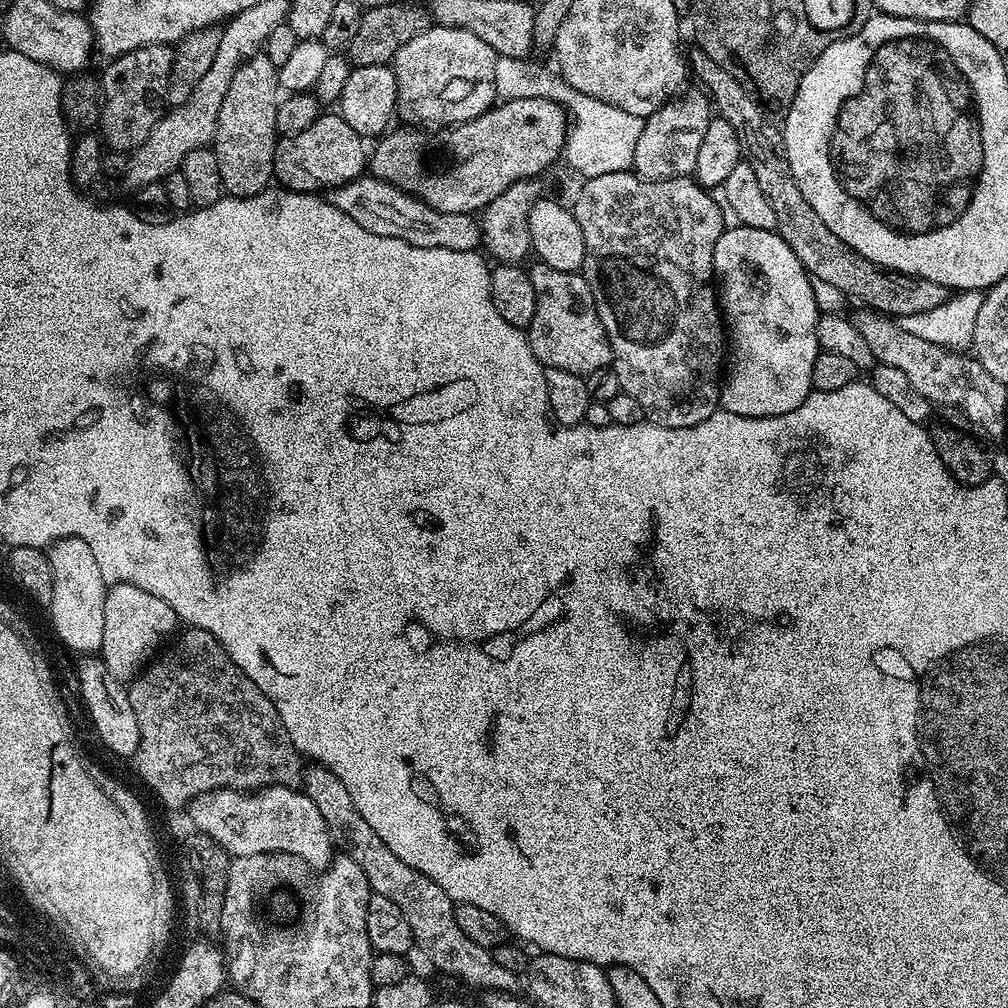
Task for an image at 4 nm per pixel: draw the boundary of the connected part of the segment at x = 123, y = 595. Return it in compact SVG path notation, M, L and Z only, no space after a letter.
M113 584L106 594L106 623L102 625L102 646L98 655L114 678L131 682L161 651L165 641L177 631L176 627L174 610L162 602L162 598L154 598L154 594L133 584Z

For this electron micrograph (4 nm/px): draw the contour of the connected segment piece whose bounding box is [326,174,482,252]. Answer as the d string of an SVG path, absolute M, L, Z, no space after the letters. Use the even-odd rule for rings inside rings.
M371 174L359 176L356 180L331 189L326 199L338 210L342 210L342 214L350 214L350 218L354 218L354 222L358 222L362 230L370 230L370 234L398 238L402 242L410 242L423 248L445 248L463 252L477 251L482 244L482 228L475 215L466 212L446 214L442 210L434 210L418 197L398 190L390 182L377 180Z

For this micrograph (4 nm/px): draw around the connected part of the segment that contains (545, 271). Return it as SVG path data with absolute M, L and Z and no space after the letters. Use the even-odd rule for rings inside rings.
M533 263L530 275L534 282L536 305L534 318L526 335L534 358L545 368L570 370L570 374L586 377L594 370L602 370L612 363L612 347L606 330L596 313L590 286L580 272L554 270L554 266Z

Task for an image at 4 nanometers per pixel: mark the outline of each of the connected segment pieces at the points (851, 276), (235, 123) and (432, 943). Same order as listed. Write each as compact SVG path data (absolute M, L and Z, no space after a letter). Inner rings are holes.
M699 46L693 47L690 56L690 72L700 79L699 87L706 93L719 119L730 122L734 126L734 134L738 134L740 147L746 162L758 177L758 186L762 186L762 194L766 194L766 202L774 209L776 219L775 231L780 233L786 246L794 254L798 254L798 262L808 271L813 281L829 284L836 292L844 296L853 296L861 300L865 309L878 312L889 318L899 318L910 314L922 314L925 310L934 310L946 302L950 290L938 282L930 282L930 278L918 278L905 272L892 272L888 268L879 268L870 258L862 258L838 234L834 234L810 210L810 202L802 198L802 190L798 190L798 182L794 182L794 174L790 174L788 159L784 153L784 133L779 127L771 124L763 108L756 103L754 97L746 94L738 82L718 62L714 62Z
M263 54L244 61L238 70L234 70L234 78L230 78L226 98L222 98L222 110L218 110L218 126L214 137L218 170L222 170L222 186L227 195L253 196L273 183L274 150L278 139L276 92L279 88L278 65Z
M312 764L308 767L302 776L302 791L317 807L319 814L322 815L322 820L326 822L333 847L339 853L352 858L355 864L361 867L362 872L367 876L368 887L375 895L389 898L390 902L402 910L406 922L410 922L412 939L418 952L420 948L421 954L438 971L445 972L446 975L453 976L454 979L461 980L462 983L469 984L472 988L480 988L479 990L484 992L516 992L518 988L516 986L517 973L498 966L498 962L494 962L489 949L478 946L478 942L470 942L470 938L466 938L466 934L462 934L462 929L458 927L456 921L455 903L449 895L433 879L426 877L421 871L407 866L406 862L390 850L386 842L383 842L382 838L379 838L378 834L367 825L366 818L362 814L358 814L357 806L351 801L346 786L339 781L336 774L321 765Z

